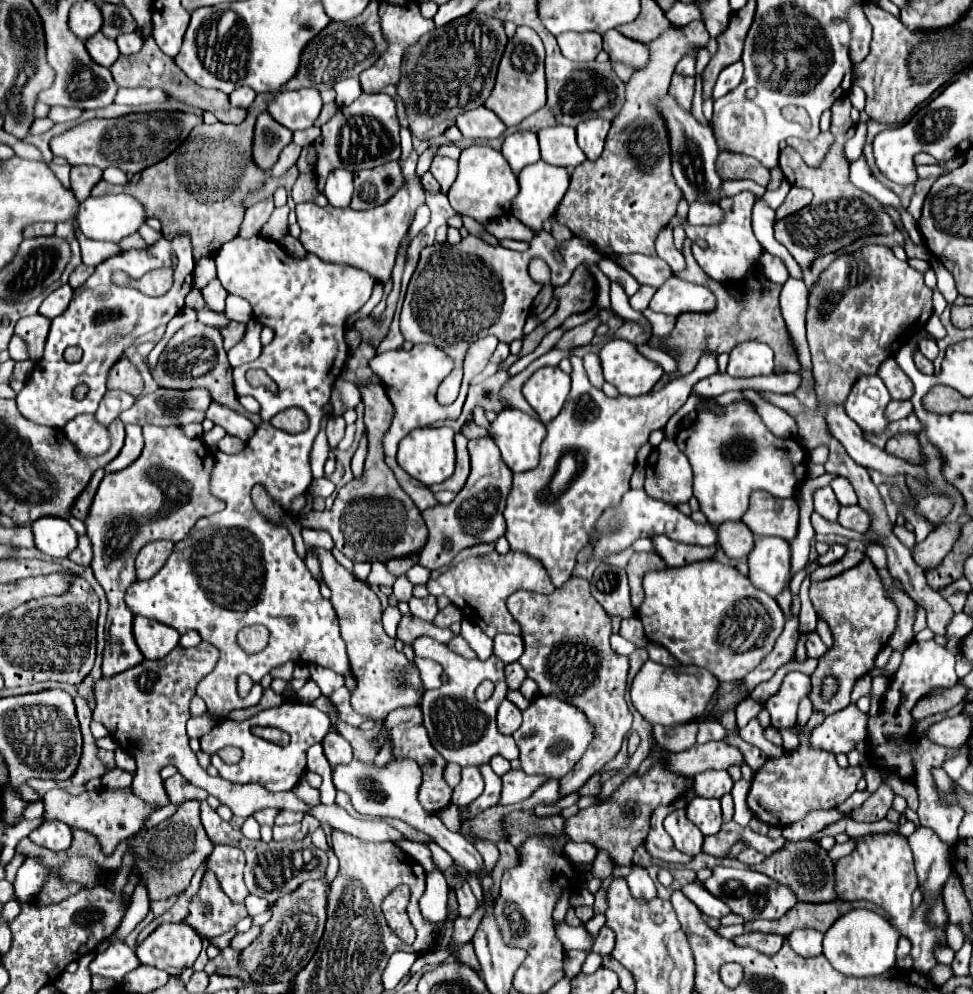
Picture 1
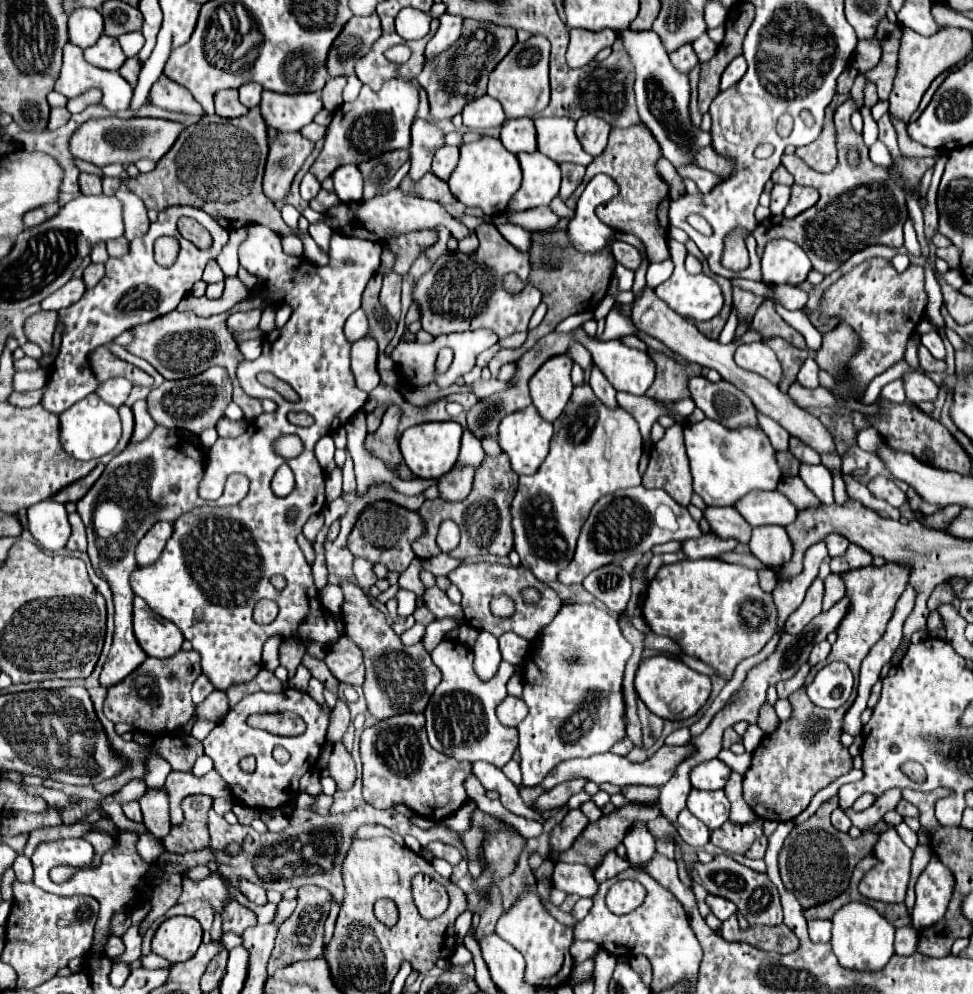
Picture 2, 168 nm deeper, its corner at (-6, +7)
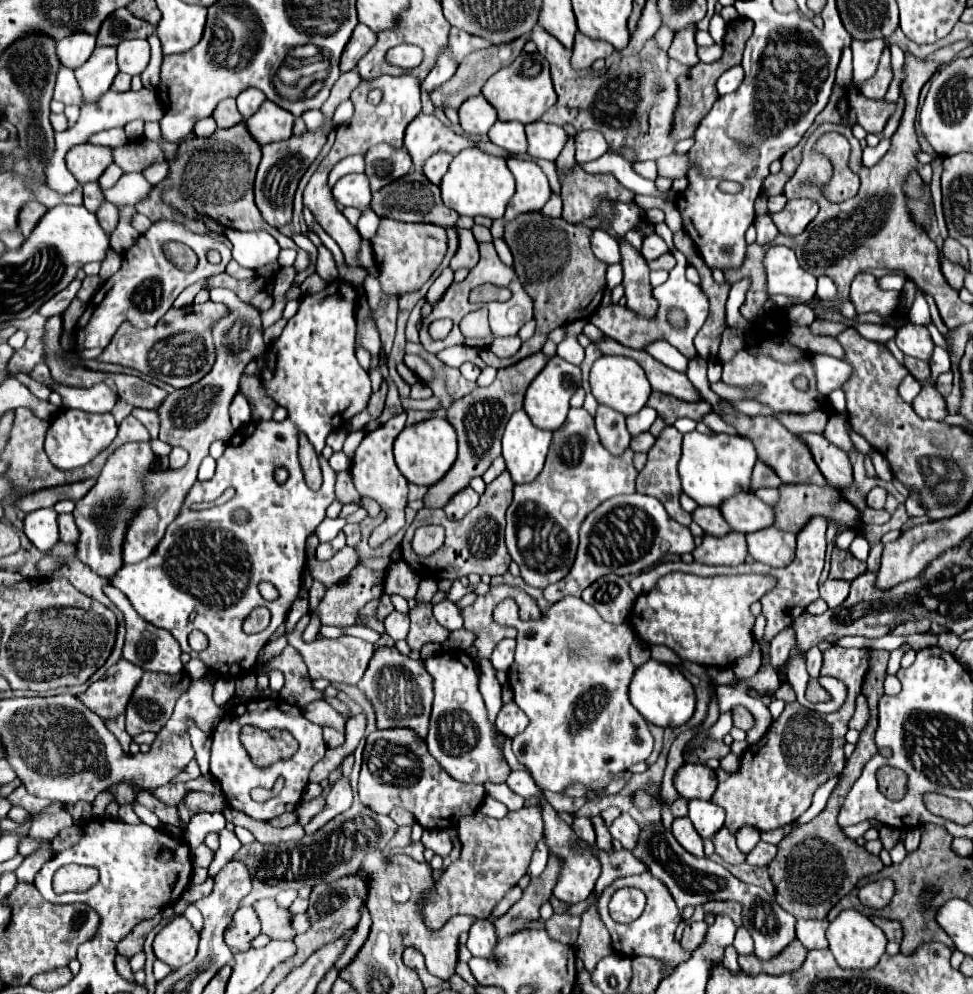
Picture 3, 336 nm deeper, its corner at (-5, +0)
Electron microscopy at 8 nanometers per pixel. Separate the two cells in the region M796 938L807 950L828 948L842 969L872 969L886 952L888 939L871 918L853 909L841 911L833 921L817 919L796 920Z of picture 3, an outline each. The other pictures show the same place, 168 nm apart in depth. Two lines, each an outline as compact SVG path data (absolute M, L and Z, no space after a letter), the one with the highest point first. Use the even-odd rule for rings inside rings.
M853 909L841 911L833 921L829 922L826 937L828 949L833 952L839 967L853 970L866 970L875 967L886 952L888 942L885 932L875 925L871 918Z
M796 920L796 938L807 950L826 949L828 948L827 926L829 926L827 920Z

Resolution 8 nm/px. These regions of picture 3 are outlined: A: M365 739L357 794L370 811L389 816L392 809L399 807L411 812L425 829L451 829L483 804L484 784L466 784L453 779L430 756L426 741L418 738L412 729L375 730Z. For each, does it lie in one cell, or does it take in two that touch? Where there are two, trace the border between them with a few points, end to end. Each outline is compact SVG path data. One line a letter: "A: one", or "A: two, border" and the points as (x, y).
A: one

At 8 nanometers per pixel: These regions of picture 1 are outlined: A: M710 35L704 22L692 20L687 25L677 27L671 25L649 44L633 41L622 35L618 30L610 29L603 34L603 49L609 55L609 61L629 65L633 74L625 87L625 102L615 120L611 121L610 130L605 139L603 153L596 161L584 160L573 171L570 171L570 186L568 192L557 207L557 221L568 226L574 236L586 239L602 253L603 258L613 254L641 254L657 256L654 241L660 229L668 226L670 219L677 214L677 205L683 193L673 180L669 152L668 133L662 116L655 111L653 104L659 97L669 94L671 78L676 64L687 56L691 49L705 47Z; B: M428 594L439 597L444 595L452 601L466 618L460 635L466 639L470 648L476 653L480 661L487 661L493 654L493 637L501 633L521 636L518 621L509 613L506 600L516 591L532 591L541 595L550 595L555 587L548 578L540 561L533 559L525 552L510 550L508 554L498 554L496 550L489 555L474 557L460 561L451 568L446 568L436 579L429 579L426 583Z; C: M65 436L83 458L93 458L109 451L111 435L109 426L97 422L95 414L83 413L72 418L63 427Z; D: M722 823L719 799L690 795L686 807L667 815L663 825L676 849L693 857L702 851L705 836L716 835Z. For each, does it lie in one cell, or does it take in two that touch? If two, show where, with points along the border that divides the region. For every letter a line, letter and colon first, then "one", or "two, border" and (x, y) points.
A: two, border (647, 44), (649, 58), (641, 69), (633, 72)
B: two, border (465, 622), (476, 625), (488, 637), (492, 638)
C: one
D: two, border (685, 808), (685, 816), (705, 835)

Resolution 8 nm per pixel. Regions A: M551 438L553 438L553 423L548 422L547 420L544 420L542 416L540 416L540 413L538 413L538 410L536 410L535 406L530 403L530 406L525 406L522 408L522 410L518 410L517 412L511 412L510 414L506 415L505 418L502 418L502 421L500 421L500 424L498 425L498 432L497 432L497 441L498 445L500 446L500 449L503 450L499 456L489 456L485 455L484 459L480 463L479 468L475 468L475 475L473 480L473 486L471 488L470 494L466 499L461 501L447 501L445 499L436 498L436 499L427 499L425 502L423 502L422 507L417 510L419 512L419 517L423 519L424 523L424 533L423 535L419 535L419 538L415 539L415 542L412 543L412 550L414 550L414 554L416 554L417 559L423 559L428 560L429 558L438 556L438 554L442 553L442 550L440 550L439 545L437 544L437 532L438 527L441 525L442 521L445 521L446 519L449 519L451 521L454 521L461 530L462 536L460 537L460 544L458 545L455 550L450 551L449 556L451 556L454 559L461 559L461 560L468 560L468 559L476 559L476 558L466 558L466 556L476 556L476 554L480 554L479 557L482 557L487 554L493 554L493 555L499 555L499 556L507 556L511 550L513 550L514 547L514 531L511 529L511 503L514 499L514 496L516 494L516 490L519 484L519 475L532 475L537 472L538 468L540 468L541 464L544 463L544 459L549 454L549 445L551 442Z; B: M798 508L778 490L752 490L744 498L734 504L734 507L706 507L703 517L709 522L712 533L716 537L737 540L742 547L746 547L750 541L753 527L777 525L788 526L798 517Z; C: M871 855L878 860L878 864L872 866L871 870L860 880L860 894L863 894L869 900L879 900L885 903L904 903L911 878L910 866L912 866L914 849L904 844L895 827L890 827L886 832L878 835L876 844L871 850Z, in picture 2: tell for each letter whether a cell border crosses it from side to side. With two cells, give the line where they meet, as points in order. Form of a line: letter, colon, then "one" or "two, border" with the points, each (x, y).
A: two, border (503, 450), (507, 455), (511, 468), (518, 475)
B: two, border (732, 507), (742, 517), (752, 527)
C: one

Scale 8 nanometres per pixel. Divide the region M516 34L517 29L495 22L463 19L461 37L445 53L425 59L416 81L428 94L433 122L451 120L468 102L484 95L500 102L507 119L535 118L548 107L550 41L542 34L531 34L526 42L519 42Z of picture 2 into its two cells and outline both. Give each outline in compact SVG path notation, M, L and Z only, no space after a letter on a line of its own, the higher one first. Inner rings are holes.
M463 19L461 37L437 57L425 59L422 71L416 76L418 84L426 90L431 120L451 120L461 114L468 102L487 95L489 74L510 52L517 41L517 29L495 24L495 22Z
M531 34L526 42L516 41L510 52L489 74L487 95L498 100L507 119L535 118L548 107L551 97L549 84L549 56L551 45L542 34Z

